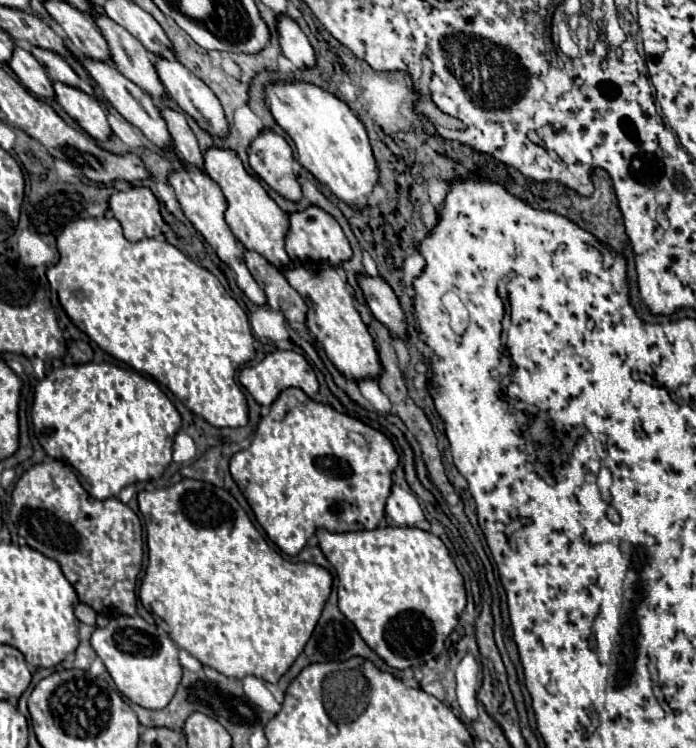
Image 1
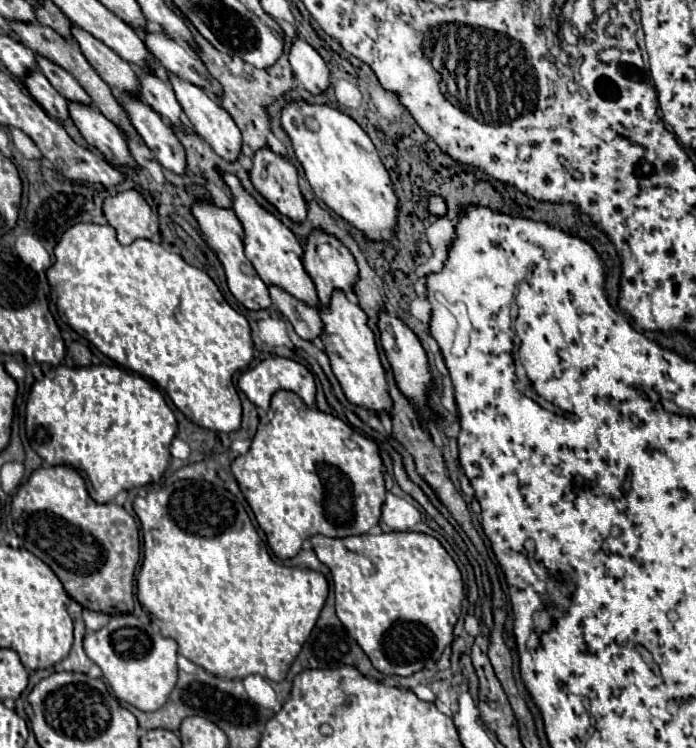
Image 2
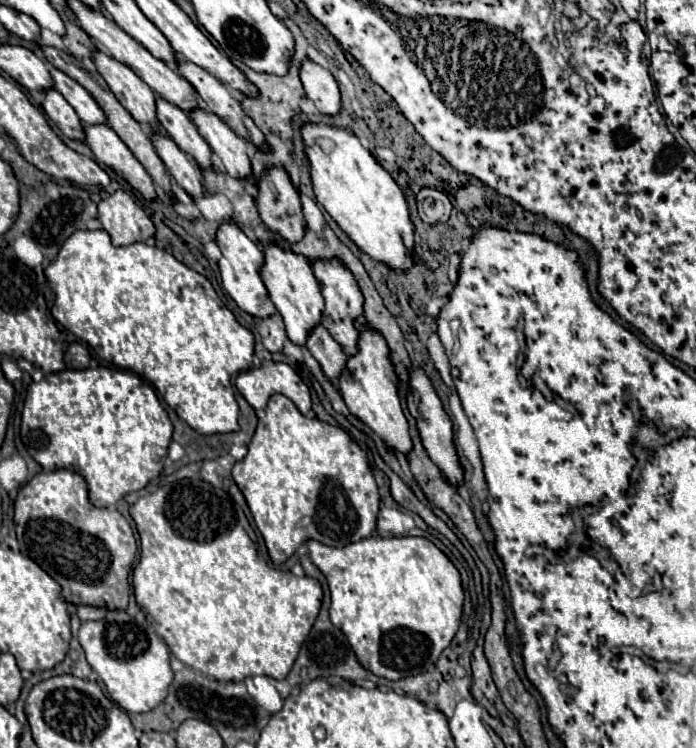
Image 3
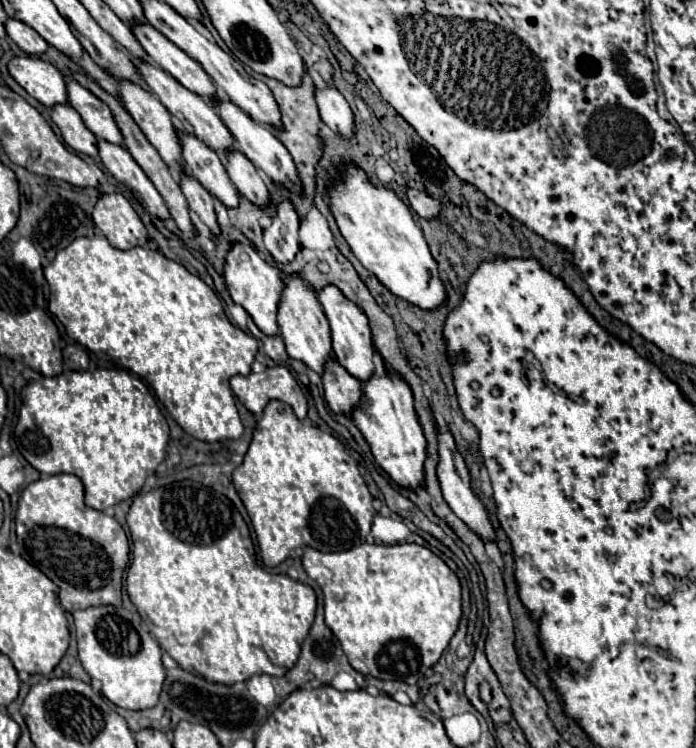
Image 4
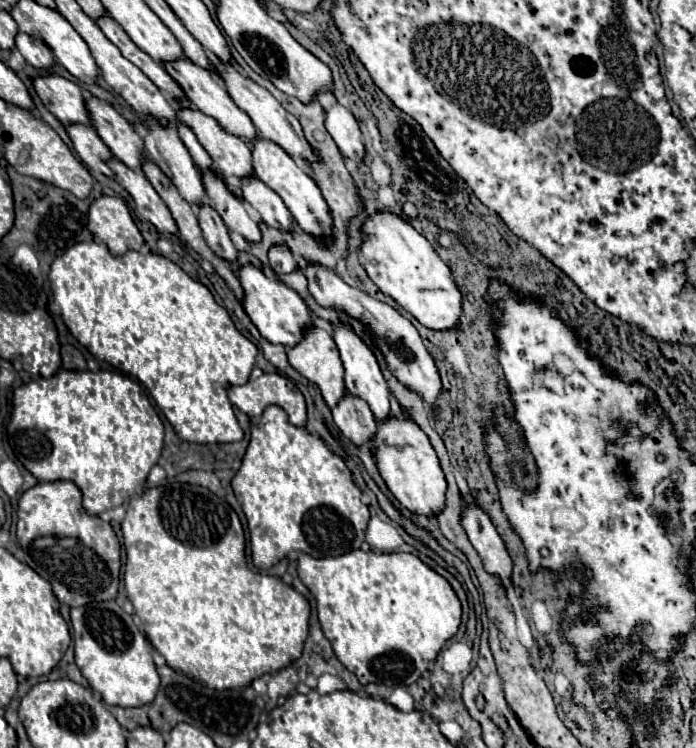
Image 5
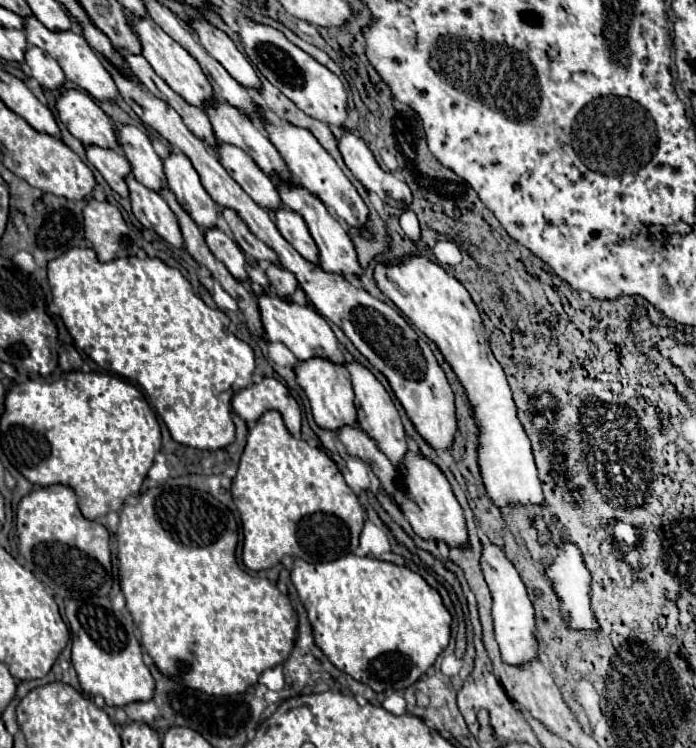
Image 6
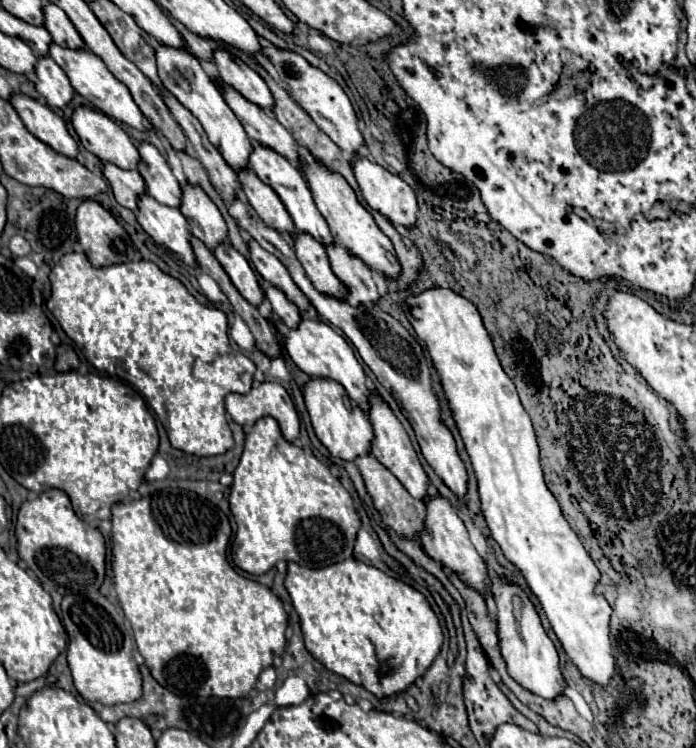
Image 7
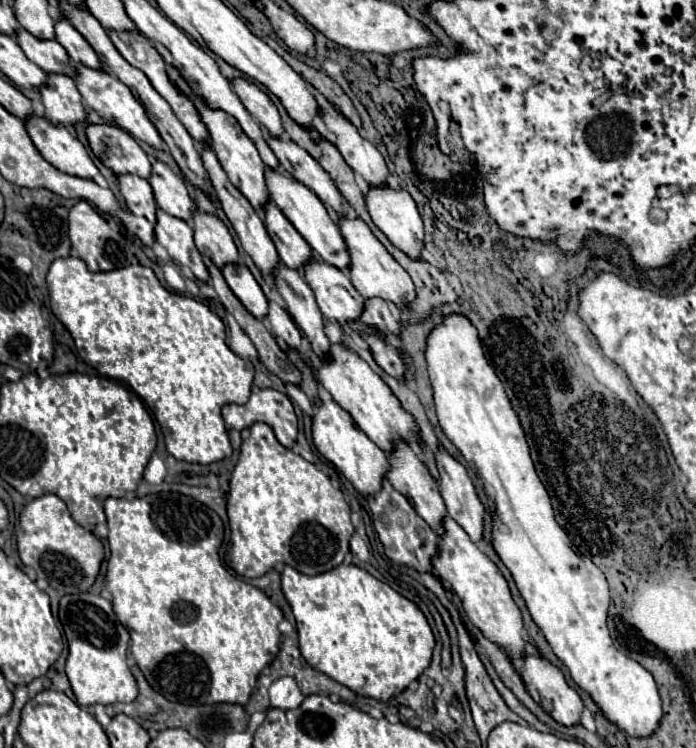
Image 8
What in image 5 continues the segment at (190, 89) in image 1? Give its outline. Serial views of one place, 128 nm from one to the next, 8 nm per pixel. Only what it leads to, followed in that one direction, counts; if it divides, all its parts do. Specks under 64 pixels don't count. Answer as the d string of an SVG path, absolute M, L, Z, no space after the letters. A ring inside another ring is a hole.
M244 176L240 178L240 190L244 200L258 210L260 218L274 228L280 230L292 230L294 228L294 218L288 212L288 208L284 206L282 198L268 188L264 182L260 182L256 176Z

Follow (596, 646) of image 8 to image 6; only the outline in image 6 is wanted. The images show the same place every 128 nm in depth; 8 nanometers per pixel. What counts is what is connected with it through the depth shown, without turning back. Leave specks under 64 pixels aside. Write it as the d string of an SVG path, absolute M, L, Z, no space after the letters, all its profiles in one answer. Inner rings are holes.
M408 254L398 264L378 262L374 266L374 282L382 294L412 320L418 330L436 342L448 364L454 368L458 380L462 382L470 398L472 412L480 422L478 460L482 482L490 500L496 506L506 506L510 502L542 504L544 496L536 474L530 440L518 422L506 374L492 356L480 314L476 312L468 290L440 264L432 262L424 254ZM564 544L556 552L556 560L548 568L548 578L554 582L568 626L576 630L598 630L588 598L590 572L574 544Z

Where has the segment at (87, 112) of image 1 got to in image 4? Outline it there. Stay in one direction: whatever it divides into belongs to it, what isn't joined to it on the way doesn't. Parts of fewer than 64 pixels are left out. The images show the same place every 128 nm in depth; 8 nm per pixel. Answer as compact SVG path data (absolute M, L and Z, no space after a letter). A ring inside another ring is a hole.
M106 140L98 142L98 156L106 170L122 184L126 184L136 196L136 200L154 216L168 218L168 208L160 196L160 192L154 188L150 178L144 174L144 170L136 164L132 154L120 146Z

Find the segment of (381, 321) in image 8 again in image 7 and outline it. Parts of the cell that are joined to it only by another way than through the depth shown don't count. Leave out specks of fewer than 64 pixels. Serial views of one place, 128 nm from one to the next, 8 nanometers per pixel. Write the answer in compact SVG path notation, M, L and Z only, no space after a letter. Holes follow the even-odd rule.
M340 242L326 244L326 254L332 266L332 272L338 276L342 286L346 288L346 302L356 306L362 302L372 302L376 304L380 294L372 282L370 268L358 258L348 252Z

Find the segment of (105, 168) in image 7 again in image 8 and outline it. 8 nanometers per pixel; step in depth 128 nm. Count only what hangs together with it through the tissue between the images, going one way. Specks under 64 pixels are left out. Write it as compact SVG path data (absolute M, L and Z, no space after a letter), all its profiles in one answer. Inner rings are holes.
M122 174L122 176L118 176L118 188L132 214L144 216L150 222L156 222L156 202L154 202L148 180L144 180L136 174Z

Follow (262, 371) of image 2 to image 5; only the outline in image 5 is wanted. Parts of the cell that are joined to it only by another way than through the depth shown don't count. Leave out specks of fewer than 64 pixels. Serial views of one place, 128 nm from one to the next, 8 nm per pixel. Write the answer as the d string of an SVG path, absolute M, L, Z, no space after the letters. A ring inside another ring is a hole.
M280 372L262 374L260 378L248 380L242 386L230 386L228 398L250 418L260 418L268 404L276 404L288 412L294 426L306 424L304 396L296 384Z

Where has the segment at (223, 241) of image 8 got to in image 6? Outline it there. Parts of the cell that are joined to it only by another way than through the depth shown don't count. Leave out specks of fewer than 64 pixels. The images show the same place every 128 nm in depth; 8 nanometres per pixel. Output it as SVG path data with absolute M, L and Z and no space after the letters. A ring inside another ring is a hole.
M172 150L166 158L162 158L162 164L168 188L176 194L182 208L192 216L198 226L202 226L204 230L212 228L216 224L218 204L200 184L200 178L196 176L196 170L192 168L188 156Z

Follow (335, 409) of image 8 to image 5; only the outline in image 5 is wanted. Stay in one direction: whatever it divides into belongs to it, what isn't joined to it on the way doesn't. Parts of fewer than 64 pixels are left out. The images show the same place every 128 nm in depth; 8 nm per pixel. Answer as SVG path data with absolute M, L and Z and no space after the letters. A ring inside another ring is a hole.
M310 326L304 330L304 336L302 340L288 348L288 362L302 374L306 376L312 384L316 384L326 400L326 404L332 408L346 392L346 386L344 386L344 368L342 368L342 360L340 360L340 354L338 354L338 348L336 348L336 342L334 338L322 330L320 326Z

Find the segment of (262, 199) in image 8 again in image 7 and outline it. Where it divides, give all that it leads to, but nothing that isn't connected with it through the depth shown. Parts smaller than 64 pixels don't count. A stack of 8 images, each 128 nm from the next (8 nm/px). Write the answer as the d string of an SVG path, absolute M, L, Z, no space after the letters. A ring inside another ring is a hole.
M164 44L156 46L156 62L158 62L158 76L164 84L164 88L170 90L200 120L210 142L222 152L224 160L234 170L248 166L248 154L252 150L252 144L250 144L242 124L238 122L234 112L228 108L228 104L222 100L218 88L210 80L210 76L204 72L202 62L184 48L172 48L172 46L164 46Z

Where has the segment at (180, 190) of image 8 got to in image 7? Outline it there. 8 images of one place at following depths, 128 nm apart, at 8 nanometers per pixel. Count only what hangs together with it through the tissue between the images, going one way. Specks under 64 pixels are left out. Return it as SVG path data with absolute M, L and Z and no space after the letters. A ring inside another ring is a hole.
M140 142L138 152L140 152L138 172L146 182L146 192L150 196L154 196L160 204L176 208L180 204L182 192L180 192L180 184L174 178L164 156L150 142Z

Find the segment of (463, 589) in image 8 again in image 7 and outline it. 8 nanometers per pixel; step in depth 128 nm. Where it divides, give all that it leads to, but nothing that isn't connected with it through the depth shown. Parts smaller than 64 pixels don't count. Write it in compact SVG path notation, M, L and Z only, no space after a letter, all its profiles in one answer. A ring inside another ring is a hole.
M442 494L428 496L424 500L424 506L426 506L426 520L424 520L424 530L418 534L418 538L420 538L422 548L426 550L426 554L432 556L436 562L448 566L450 570L458 572L460 578L466 584L470 584L472 588L476 588L482 594L486 594L486 584L484 584L486 564L482 562L482 558L478 556L478 552L474 548L474 544L470 542L470 536L468 536L468 530L464 526L464 520L458 516L456 508Z

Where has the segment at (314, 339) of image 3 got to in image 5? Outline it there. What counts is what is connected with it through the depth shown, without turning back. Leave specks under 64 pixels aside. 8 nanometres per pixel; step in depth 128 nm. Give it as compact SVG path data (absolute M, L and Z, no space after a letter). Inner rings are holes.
M346 392L338 400L338 404L332 408L332 416L340 432L358 446L366 446L376 432L376 420L372 416L372 410L362 398L350 392Z

